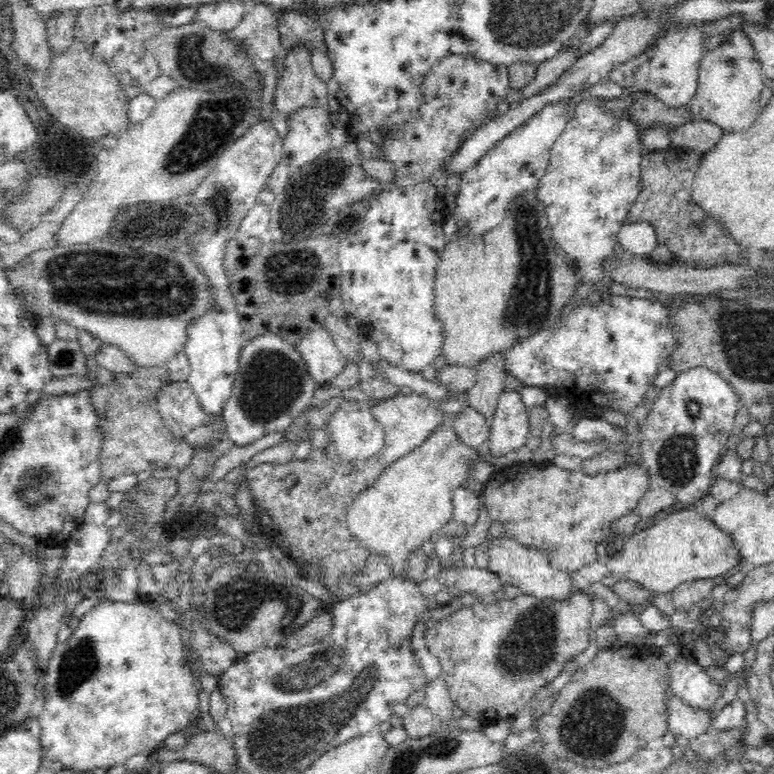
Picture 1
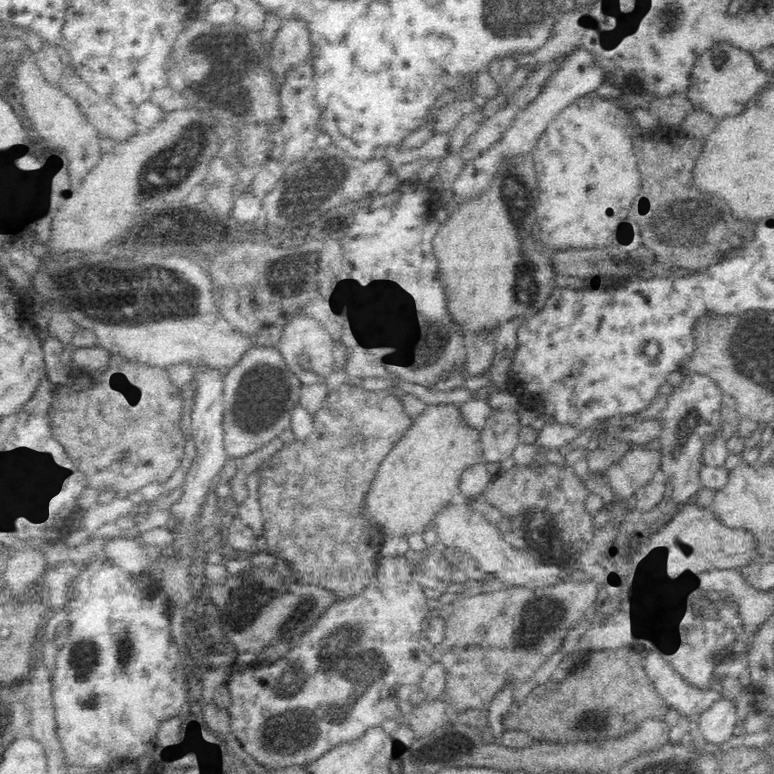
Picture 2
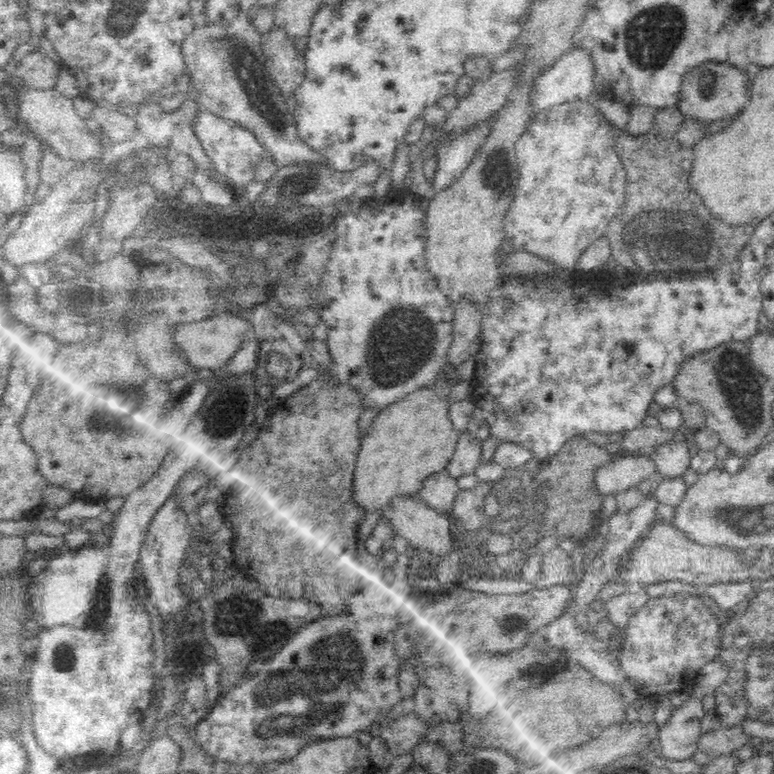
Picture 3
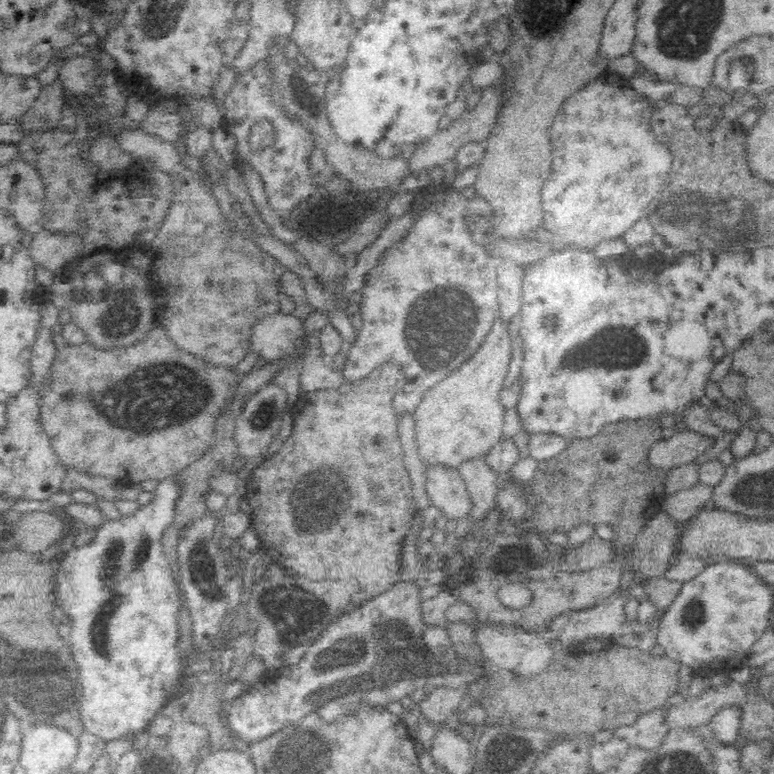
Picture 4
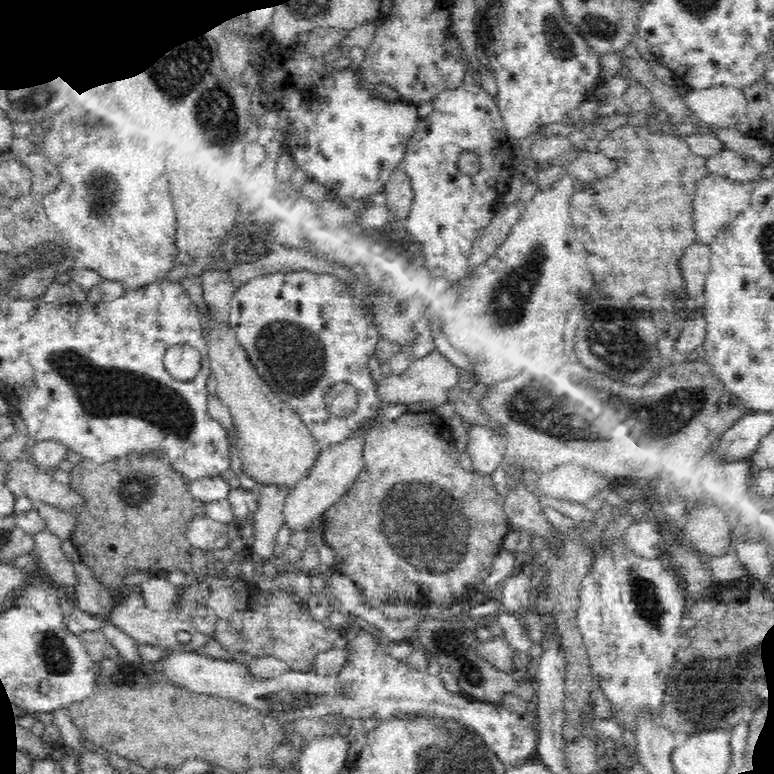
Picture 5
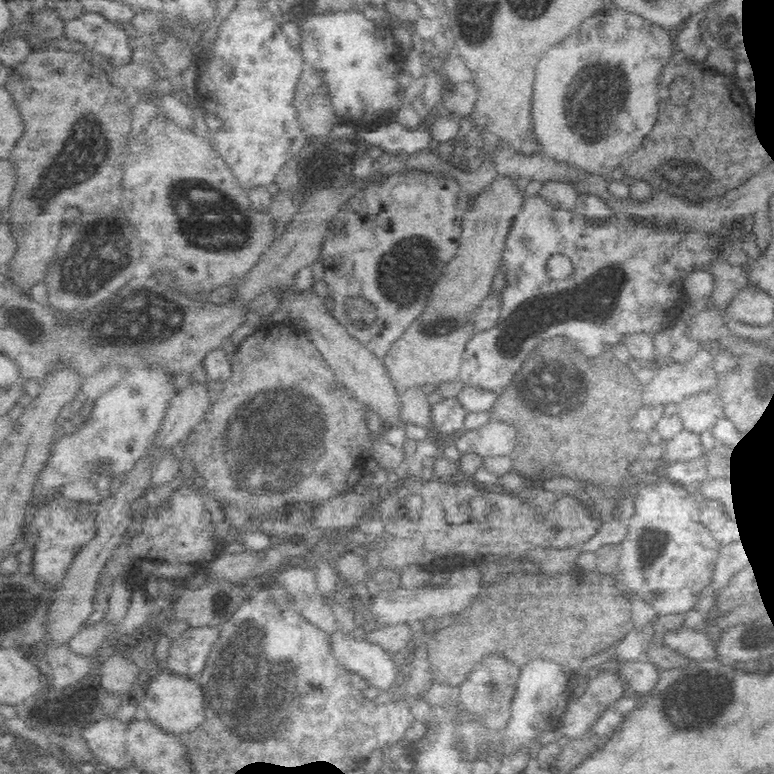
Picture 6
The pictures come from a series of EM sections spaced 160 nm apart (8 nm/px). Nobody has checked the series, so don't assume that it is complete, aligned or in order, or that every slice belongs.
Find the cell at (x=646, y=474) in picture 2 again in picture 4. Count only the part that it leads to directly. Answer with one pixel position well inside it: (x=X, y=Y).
(x=687, y=445)

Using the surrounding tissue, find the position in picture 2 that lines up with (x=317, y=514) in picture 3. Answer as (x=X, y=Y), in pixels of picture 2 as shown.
(x=354, y=508)

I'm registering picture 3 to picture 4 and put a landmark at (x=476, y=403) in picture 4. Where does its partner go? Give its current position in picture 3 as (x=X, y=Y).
(x=436, y=414)

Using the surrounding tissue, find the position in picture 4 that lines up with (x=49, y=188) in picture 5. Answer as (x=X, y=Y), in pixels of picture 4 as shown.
(x=674, y=137)

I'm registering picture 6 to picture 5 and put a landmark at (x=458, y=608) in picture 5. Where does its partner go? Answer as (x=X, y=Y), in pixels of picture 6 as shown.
(x=239, y=526)

